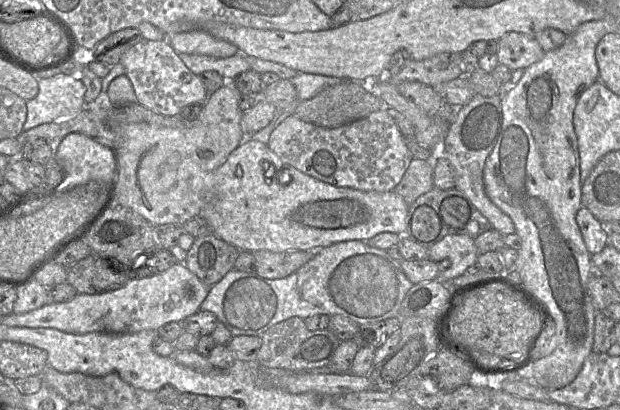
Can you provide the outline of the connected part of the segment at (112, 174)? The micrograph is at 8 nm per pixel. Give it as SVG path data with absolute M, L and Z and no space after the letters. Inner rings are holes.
M70 133L59 144L56 153L56 165L58 172L63 174L63 181L60 183L58 190L60 195L89 182L102 182L109 185L105 202L111 202L117 178L117 161L112 154L111 148L83 134Z

